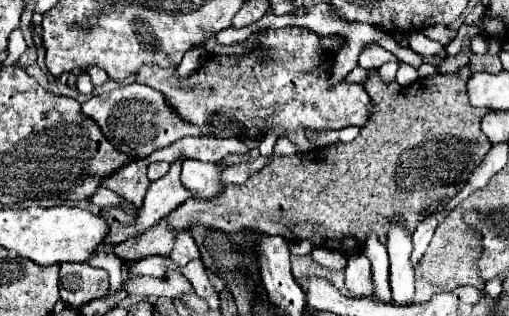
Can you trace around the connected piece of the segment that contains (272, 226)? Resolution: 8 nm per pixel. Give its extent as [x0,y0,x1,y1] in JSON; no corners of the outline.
[112,72,492,264]

